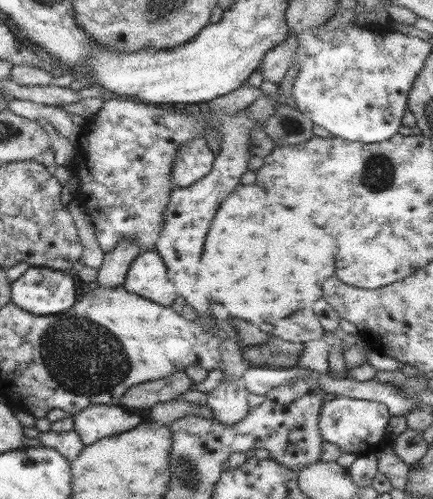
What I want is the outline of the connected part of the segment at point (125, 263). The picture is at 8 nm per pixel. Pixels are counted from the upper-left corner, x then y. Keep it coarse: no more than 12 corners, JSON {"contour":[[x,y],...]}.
{"contour":[[120,239],[105,252],[97,282],[114,288],[125,281],[140,246]]}

